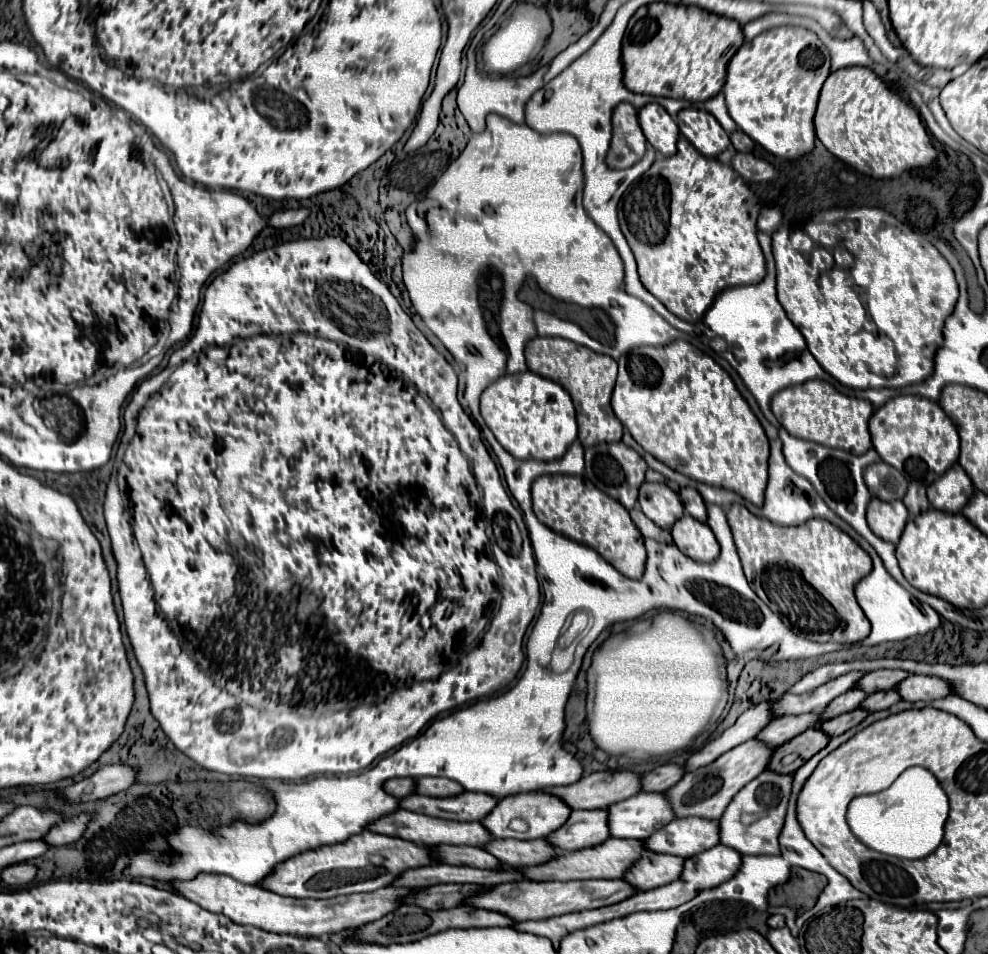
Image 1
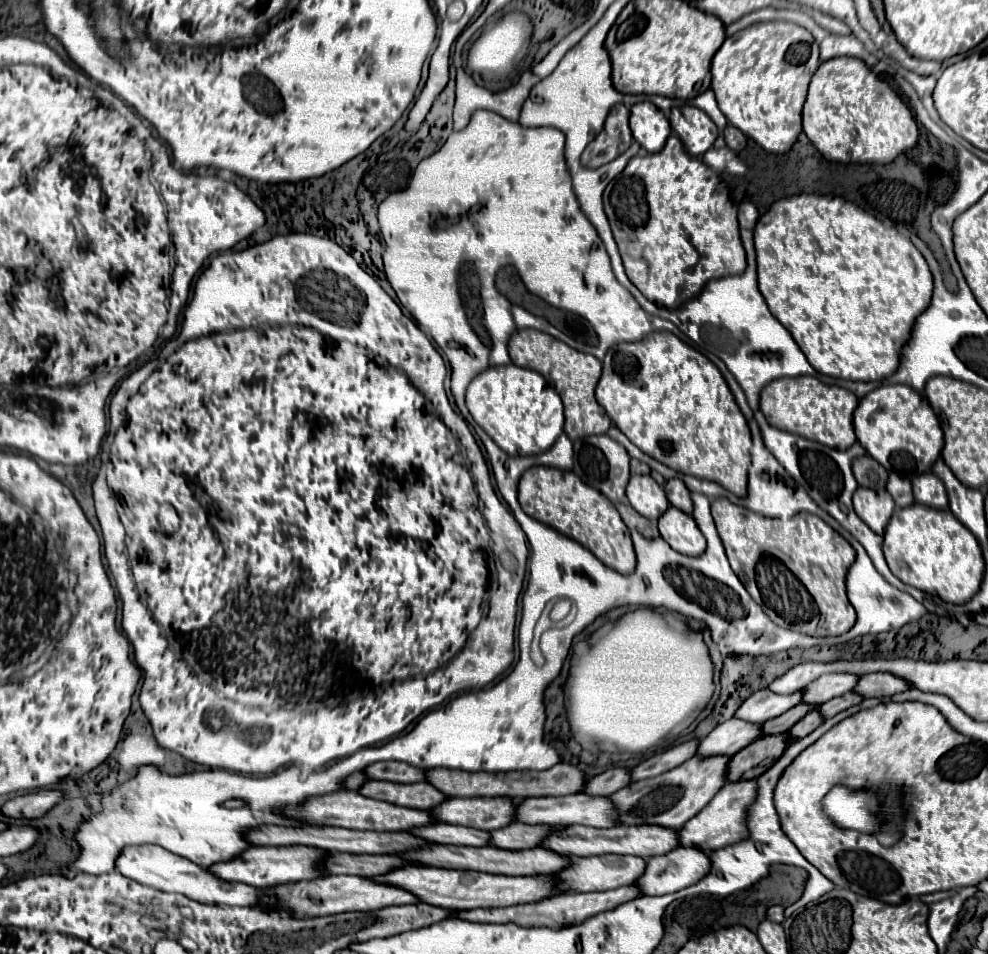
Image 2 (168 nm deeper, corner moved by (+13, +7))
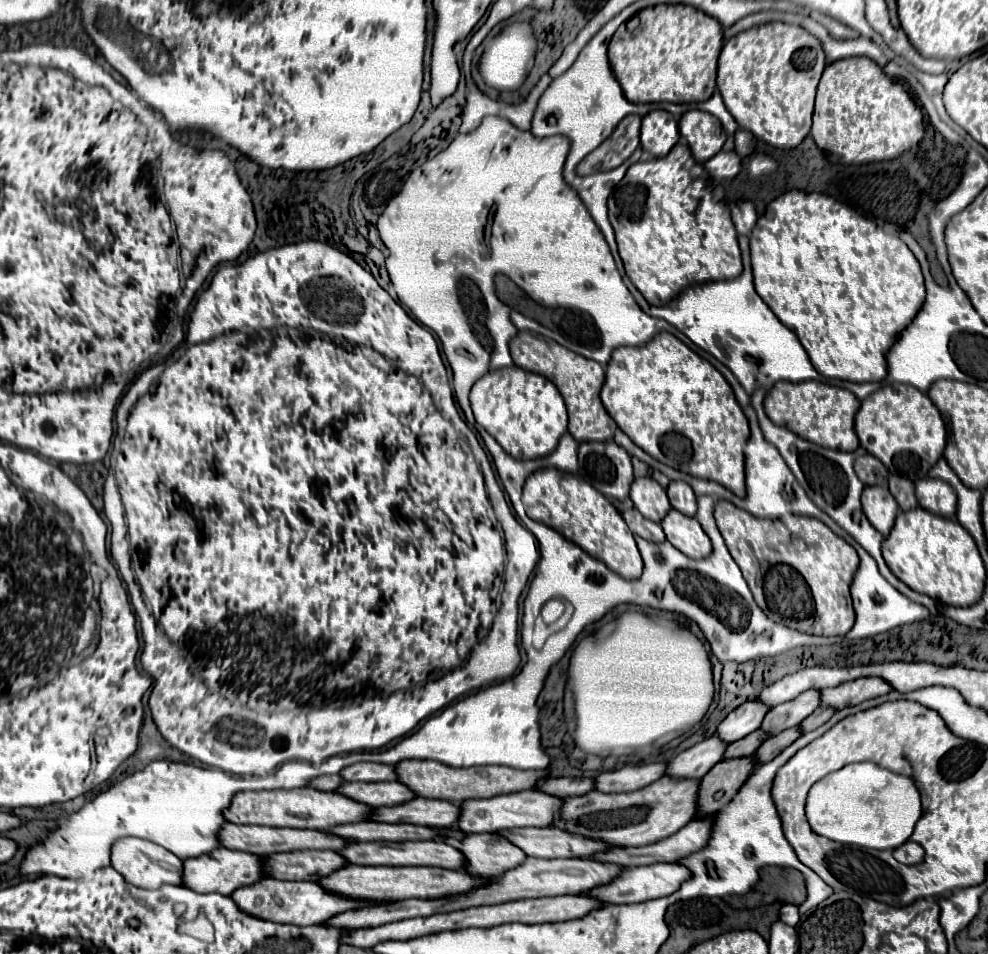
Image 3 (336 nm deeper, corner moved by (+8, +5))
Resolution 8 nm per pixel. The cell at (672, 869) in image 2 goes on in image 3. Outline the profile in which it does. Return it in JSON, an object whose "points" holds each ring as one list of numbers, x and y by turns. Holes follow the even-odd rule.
{"points":[[659,862,659,864,649,864,649,866,639,866,639,868,625,868,621,872,619,878,615,878,611,884,607,886,599,886,593,888,589,892,589,896,599,898,603,902,611,902,611,904,631,904,631,902,647,902,653,898,661,898,661,896,669,896,673,892,677,892,681,888,683,882,687,882,687,878,691,878,691,870,685,868,683,864,675,862]]}

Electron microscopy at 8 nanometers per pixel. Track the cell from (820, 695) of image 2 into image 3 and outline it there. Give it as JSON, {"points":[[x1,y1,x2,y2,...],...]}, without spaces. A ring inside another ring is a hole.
{"points":[[809,690,799,694,795,700,779,704,775,708,771,708,771,712,767,712,761,728,765,732,783,732,787,728,799,726,813,710,817,710,821,706,821,690]]}

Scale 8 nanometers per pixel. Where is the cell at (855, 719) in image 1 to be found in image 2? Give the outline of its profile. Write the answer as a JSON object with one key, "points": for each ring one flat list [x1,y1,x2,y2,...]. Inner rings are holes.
{"points":[[810,710,804,718,800,718,800,720,788,730,788,734,790,734,792,742,794,742,794,740,800,740,800,738,808,736,810,732,814,732,822,722,824,722,824,718,820,716,820,712,818,712,818,710]]}

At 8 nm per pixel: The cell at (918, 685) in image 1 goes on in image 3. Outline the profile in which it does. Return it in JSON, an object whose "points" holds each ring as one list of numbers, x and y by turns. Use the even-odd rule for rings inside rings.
{"points":[[857,678,851,682,843,682,835,688,825,688,823,706,833,706,833,708,841,710,845,706,855,706,869,698,883,696,891,690,893,690,891,684,883,682,883,678]]}

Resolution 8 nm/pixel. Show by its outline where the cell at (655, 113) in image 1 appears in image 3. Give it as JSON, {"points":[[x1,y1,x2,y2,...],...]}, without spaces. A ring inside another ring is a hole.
{"points":[[653,110,643,116,641,146,653,156,665,156,679,140,679,128,675,118,665,110]]}

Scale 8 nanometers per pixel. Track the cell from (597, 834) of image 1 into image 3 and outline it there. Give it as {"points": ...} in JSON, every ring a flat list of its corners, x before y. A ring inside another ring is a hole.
{"points":[[469,834,465,840,461,842,453,842,467,858,467,872,469,874,475,874,475,876,485,876,487,872,493,876,493,878,499,878,503,872,523,864,523,850,521,848,515,848,515,844,507,842,505,836,499,836,499,834]]}

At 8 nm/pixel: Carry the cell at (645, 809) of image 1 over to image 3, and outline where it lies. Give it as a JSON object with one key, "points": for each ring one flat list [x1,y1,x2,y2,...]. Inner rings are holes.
{"points":[[523,790,515,794,501,794,485,800,467,800,461,804,459,828,467,834,475,832,501,832,511,828,527,828,527,826,551,826,553,820,559,818,563,808,563,798,539,792,539,790]]}

